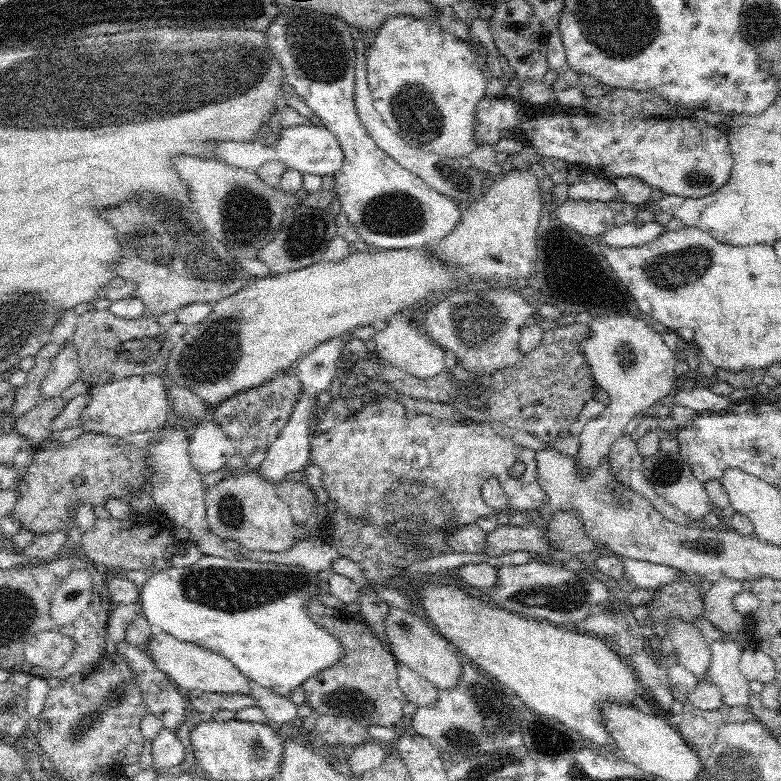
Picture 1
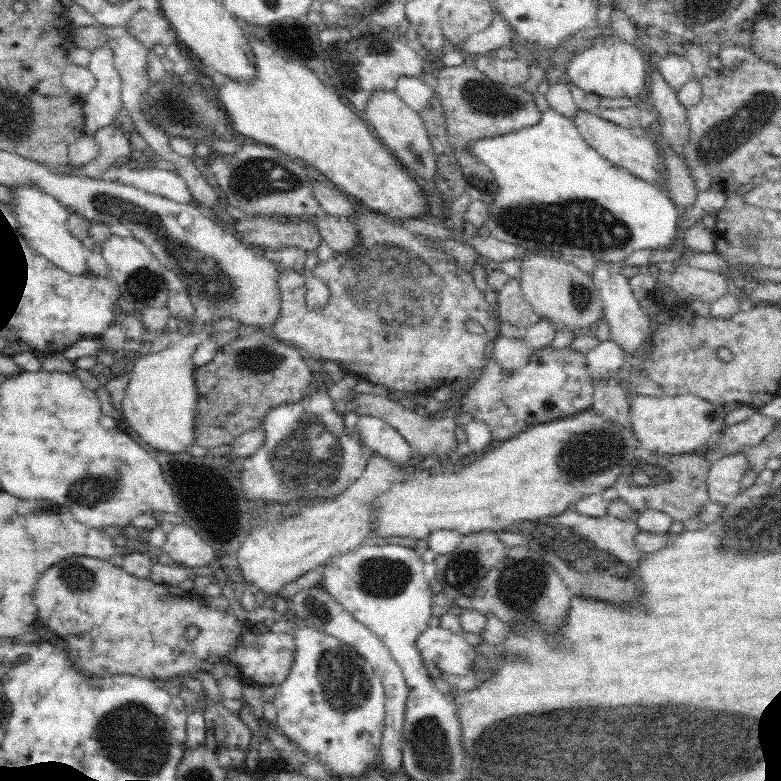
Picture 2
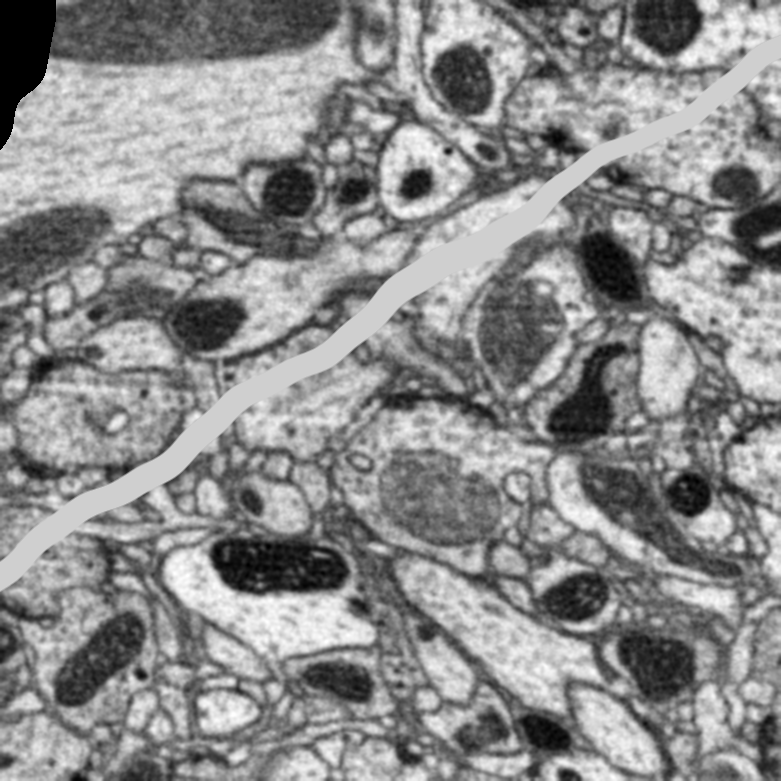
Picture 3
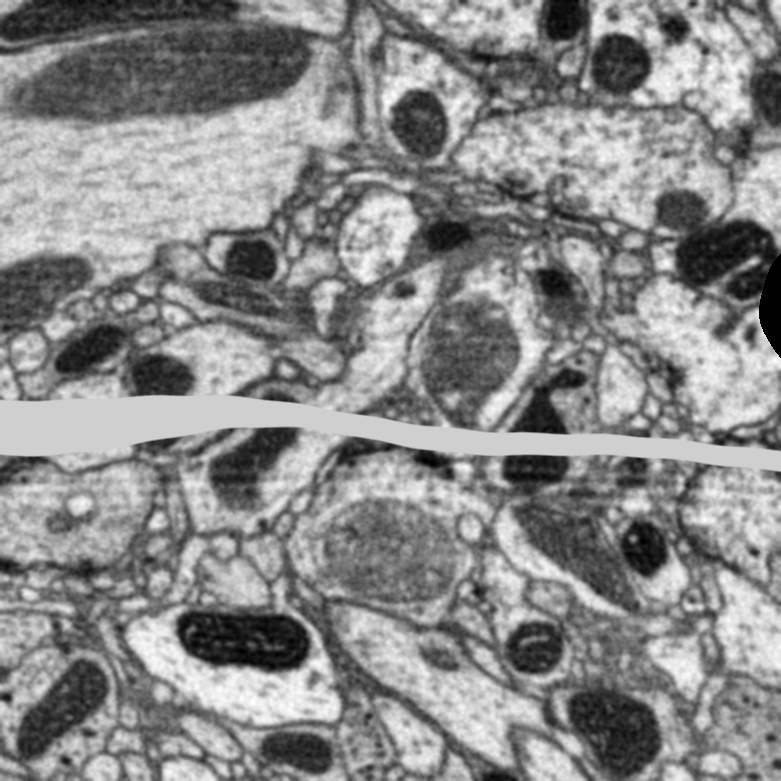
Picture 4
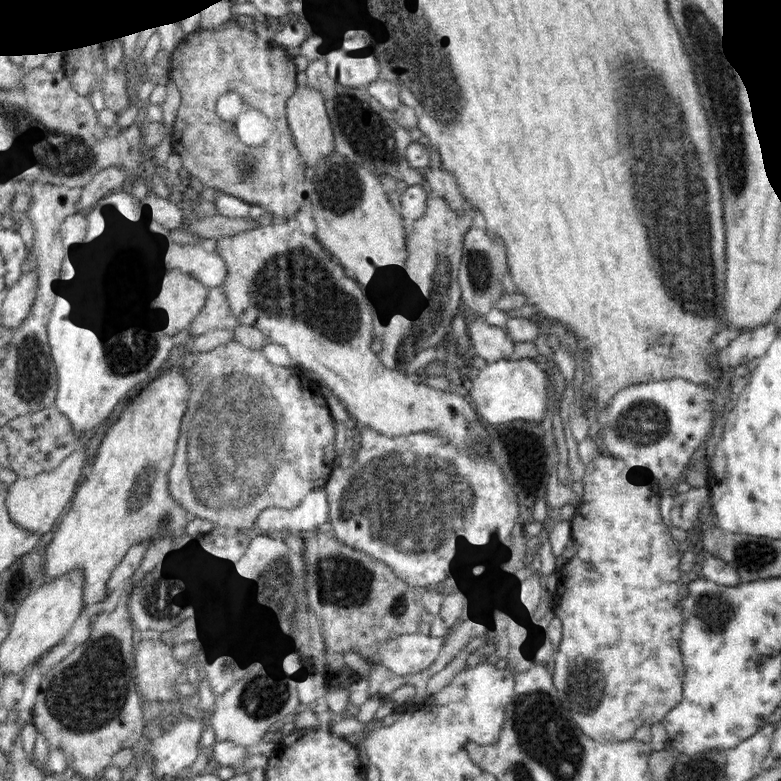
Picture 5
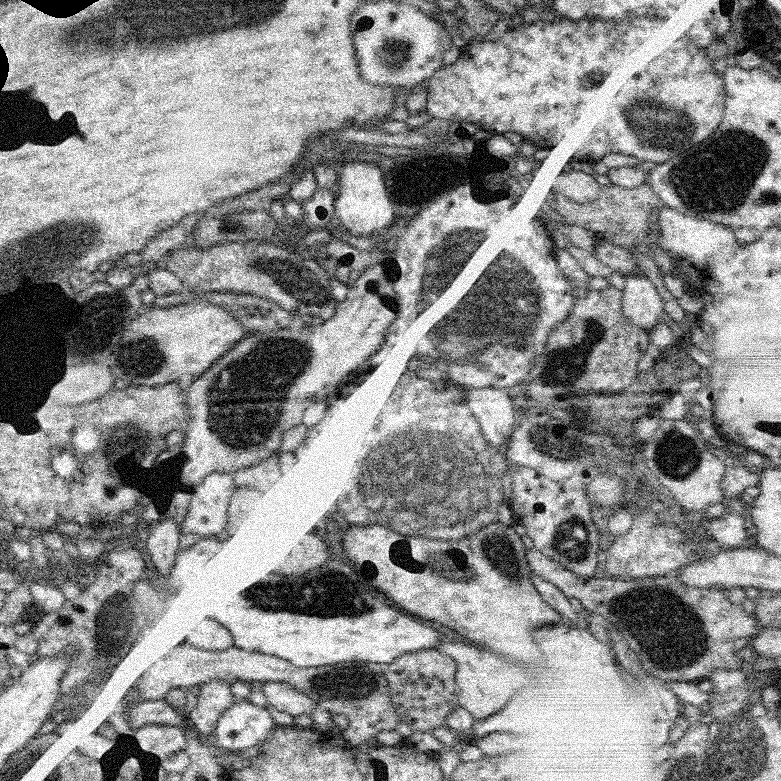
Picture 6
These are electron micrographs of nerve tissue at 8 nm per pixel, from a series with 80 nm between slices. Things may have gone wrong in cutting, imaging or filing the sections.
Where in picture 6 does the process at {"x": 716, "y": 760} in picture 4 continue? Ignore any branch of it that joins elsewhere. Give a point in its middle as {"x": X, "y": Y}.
{"x": 768, "y": 642}

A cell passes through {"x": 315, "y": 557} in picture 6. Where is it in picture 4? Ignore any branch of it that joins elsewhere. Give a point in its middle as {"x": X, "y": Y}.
{"x": 237, "y": 584}

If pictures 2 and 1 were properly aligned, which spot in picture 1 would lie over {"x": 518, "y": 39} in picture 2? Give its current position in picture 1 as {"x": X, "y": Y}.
{"x": 329, "y": 767}

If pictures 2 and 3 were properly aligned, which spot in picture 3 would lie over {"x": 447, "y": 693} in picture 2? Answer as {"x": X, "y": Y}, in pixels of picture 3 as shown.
{"x": 356, "y": 71}

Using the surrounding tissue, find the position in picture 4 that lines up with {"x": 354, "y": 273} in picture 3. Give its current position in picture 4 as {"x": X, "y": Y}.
{"x": 316, "y": 331}

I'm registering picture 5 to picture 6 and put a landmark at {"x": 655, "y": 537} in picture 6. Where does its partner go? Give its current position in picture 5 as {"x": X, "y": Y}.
{"x": 175, "y": 682}

